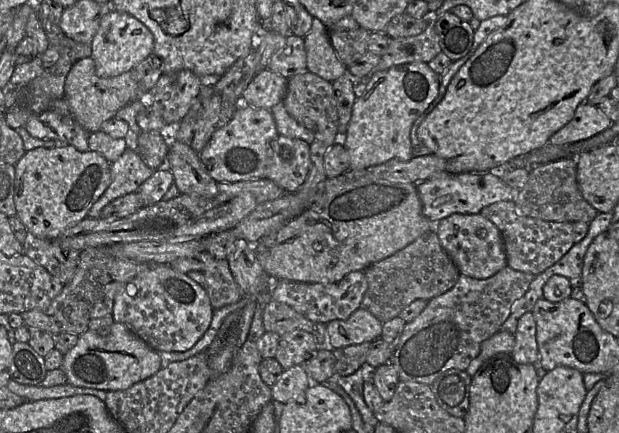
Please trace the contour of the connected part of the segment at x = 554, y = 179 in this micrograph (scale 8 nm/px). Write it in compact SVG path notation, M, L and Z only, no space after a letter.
M565 158L530 169L525 186L515 202L520 213L527 217L552 222L585 222L590 224L599 214L582 196L577 179L577 159Z

